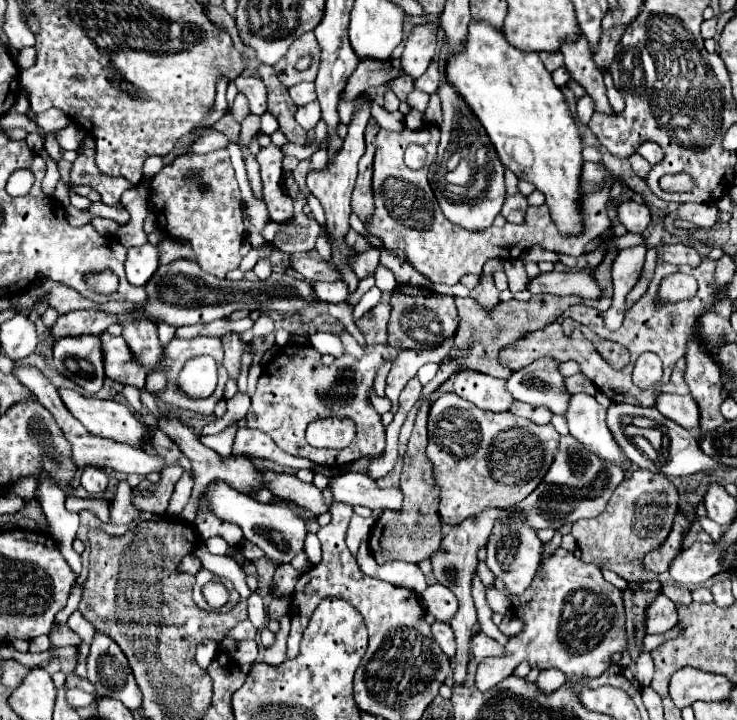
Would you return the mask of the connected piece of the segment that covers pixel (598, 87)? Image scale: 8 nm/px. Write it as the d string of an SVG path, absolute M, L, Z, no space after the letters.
M579 33L575 41L565 41L561 45L561 53L565 55L565 67L571 77L595 99L595 109L601 113L613 113L605 95L603 75L591 55L585 35Z

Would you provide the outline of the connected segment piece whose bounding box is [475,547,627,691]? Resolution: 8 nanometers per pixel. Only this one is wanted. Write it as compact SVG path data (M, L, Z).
M559 547L553 555L541 559L541 565L535 573L533 583L521 595L511 595L507 591L503 579L499 579L499 577L495 577L495 589L501 591L511 601L513 615L519 621L523 621L523 631L509 639L509 643L505 645L505 649L507 649L505 657L499 657L499 659L491 657L491 659L485 659L479 663L475 683L481 691L495 687L495 681L501 681L509 673L513 673L521 661L529 661L531 667L539 665L539 669L557 667L565 673L567 681L581 679L581 677L595 677L595 675L601 675L609 667L613 653L625 651L625 647L627 647L623 591L613 587L611 583L607 583L601 575L599 567L595 567L591 563L583 563L581 559L577 559L571 551L567 551L563 547Z

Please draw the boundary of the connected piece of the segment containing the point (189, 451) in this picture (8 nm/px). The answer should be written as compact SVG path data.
M173 415L161 417L161 419L159 419L159 429L161 429L165 435L169 435L169 437L179 445L179 449L191 459L191 463L193 463L195 487L192 489L192 495L188 504L179 515L181 521L185 521L185 523L189 524L194 521L198 512L198 498L205 490L205 487L207 487L207 483L211 483L211 479L223 479L223 481L231 483L231 487L235 487L235 489L239 489L239 491L243 491L243 493L249 493L249 491L255 491L255 489L261 489L261 487L263 487L263 485L259 483L257 471L253 469L253 463L251 463L247 457L221 459L217 451L205 447L205 445L199 441L199 437L193 433L193 429L191 429L189 425L185 425L185 423L181 423L177 417L173 417Z

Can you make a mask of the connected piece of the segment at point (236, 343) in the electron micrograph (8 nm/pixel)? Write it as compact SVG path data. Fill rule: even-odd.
M225 333L221 337L223 351L225 351L225 361L223 365L227 369L230 379L237 380L241 373L241 355L247 347L247 343L239 337L239 333Z

